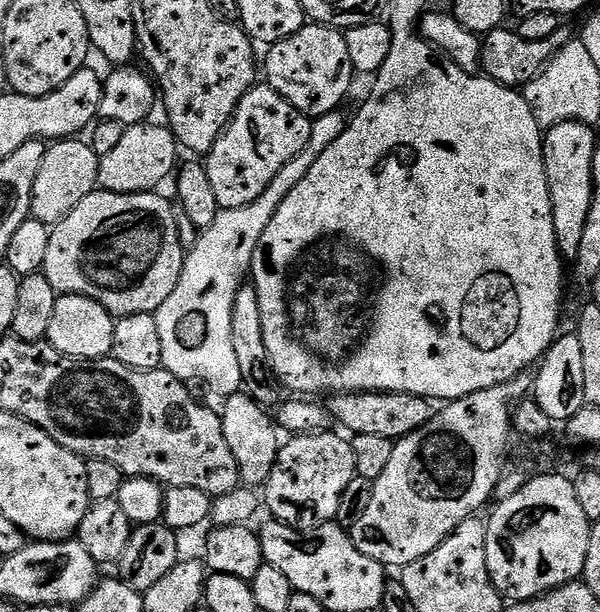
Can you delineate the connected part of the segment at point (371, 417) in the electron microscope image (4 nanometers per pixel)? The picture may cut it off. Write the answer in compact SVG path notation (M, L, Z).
M340 392L330 397L325 407L336 425L344 424L355 436L373 434L377 438L400 440L413 434L430 422L433 415L432 401L425 396L410 396L404 392Z

